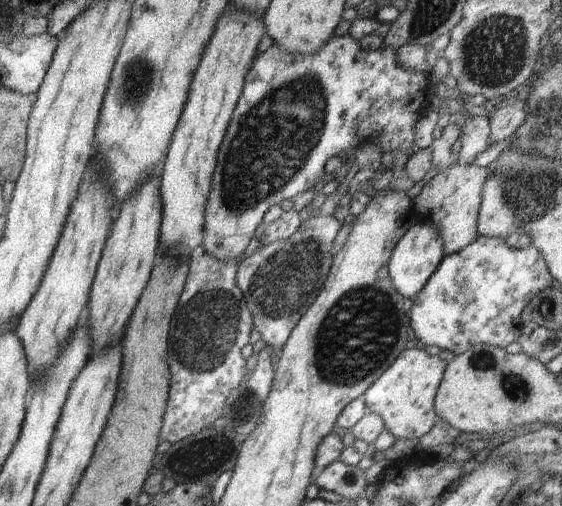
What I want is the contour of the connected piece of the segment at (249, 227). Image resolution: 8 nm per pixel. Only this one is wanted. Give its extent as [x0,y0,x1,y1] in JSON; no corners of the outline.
[200,36,436,261]

